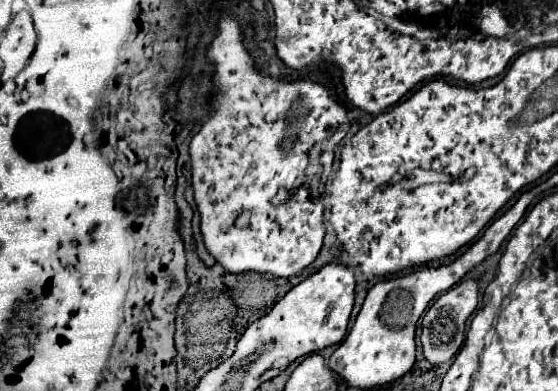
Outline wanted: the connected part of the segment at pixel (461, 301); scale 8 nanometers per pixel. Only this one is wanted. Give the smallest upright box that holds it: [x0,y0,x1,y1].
[421,280,479,364]

